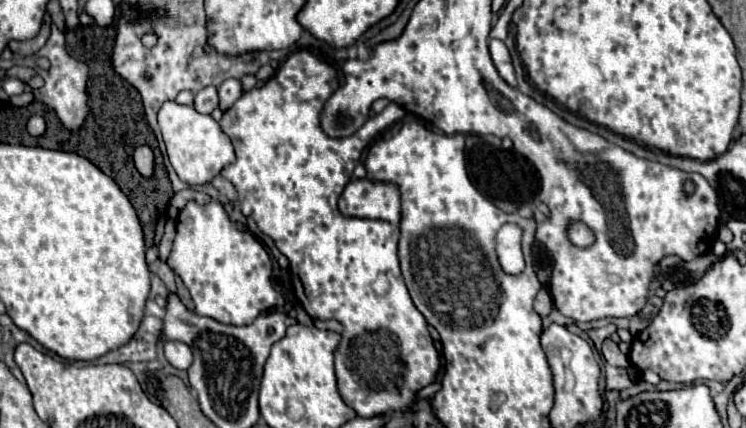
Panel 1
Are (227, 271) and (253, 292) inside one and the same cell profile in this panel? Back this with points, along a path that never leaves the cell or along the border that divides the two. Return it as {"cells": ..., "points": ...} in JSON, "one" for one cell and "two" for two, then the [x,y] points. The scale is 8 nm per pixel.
{"cells":"one","points":[[238,289]]}

